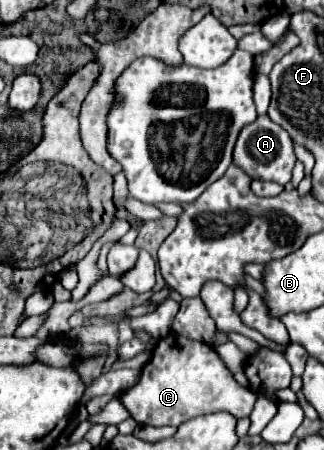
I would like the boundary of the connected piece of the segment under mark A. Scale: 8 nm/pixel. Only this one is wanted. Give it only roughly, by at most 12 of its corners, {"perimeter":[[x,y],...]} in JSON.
{"perimeter":[[260,115],[242,129],[234,165],[248,177],[286,185],[294,143]]}

